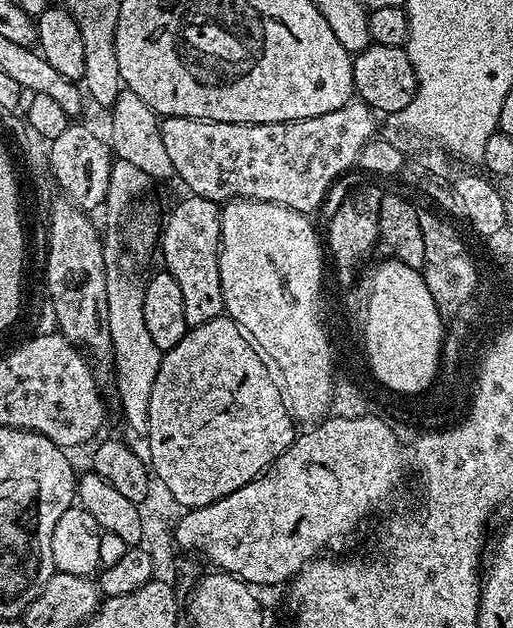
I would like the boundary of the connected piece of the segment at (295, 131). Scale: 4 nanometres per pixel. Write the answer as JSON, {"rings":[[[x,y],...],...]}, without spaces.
{"rings":[[[351,101],[332,113],[291,123],[229,123],[188,117],[161,120],[164,150],[174,166],[174,175],[182,178],[189,194],[225,205],[231,199],[255,199],[284,205],[301,215],[313,216],[326,199],[330,186],[351,166],[357,164],[366,144],[375,138],[375,112],[361,101]]]}

